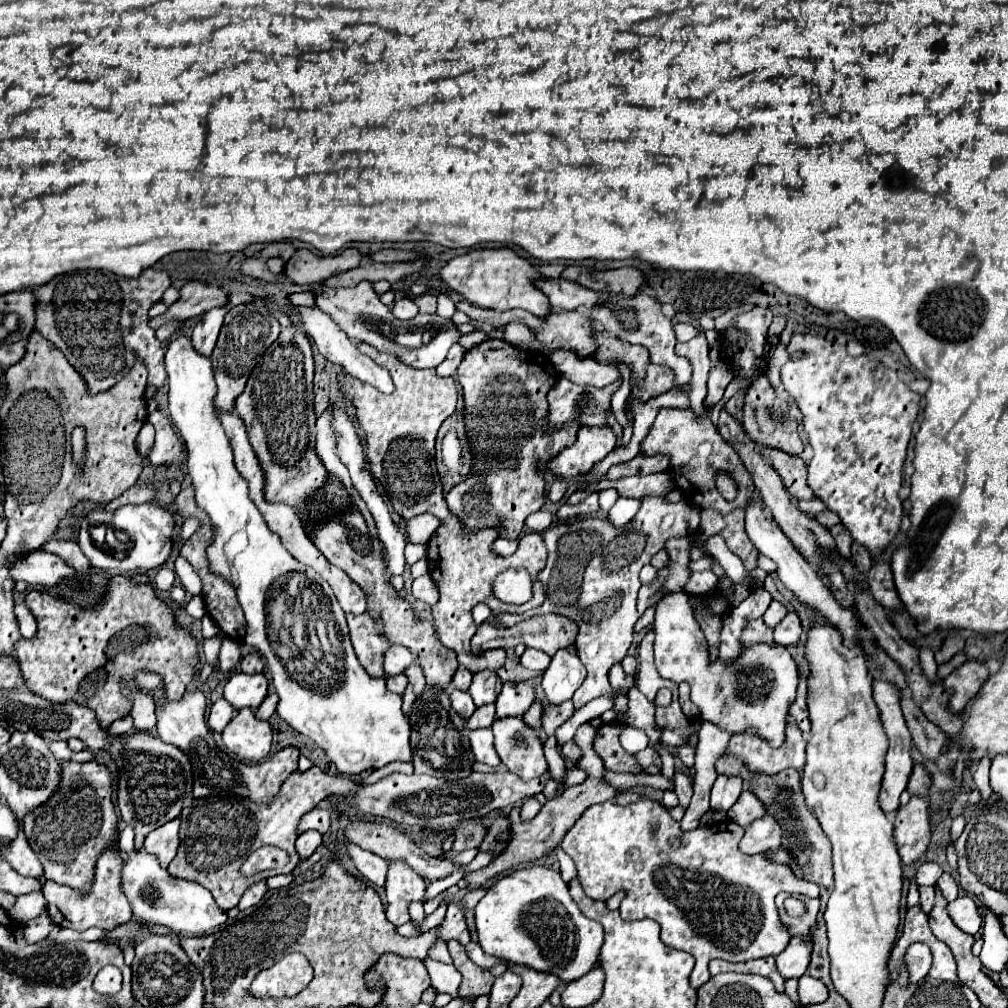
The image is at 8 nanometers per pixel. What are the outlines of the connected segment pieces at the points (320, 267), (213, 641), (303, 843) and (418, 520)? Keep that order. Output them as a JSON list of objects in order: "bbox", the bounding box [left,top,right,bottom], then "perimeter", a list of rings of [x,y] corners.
[{"bbox":[285,249,361,285],"perimeter":[[[299,249],[285,265],[285,275],[299,285],[317,283],[329,279],[335,273],[349,271],[361,263],[361,253],[357,249],[345,249],[339,255],[319,257],[307,249]]]},{"bbox":[203,633,223,665],"perimeter":[[[219,633],[217,637],[211,637],[211,639],[205,639],[205,641],[203,641],[203,653],[205,653],[207,663],[213,663],[213,665],[217,665],[217,663],[219,663],[217,655],[219,655],[221,639],[223,639],[223,633]]]},{"bbox":[295,831,321,863],"perimeter":[[[307,831],[307,833],[299,835],[299,837],[297,837],[297,843],[295,843],[295,851],[297,851],[297,855],[299,855],[299,863],[307,861],[307,859],[315,853],[315,849],[317,849],[319,845],[321,845],[321,833],[317,833],[317,831]]]},{"bbox":[405,513,441,543],"perimeter":[[[429,513],[413,517],[411,521],[405,523],[405,535],[409,543],[427,543],[431,533],[441,525],[441,521]]]}]

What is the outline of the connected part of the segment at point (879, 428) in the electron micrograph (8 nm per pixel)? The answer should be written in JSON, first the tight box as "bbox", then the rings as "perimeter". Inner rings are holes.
{"bbox":[781,335,921,557],"perimeter":[[[793,335],[787,351],[803,351],[801,359],[789,359],[783,365],[781,381],[803,413],[813,447],[809,487],[829,511],[841,517],[851,537],[877,557],[901,525],[903,507],[897,493],[921,397],[899,381],[893,369],[865,355],[851,357],[836,341]]]}

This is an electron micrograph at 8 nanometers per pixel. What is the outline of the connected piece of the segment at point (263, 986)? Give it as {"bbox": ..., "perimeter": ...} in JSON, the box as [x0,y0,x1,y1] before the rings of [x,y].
{"bbox":[249,953,313,997],"perimeter":[[[289,953],[279,959],[273,967],[259,971],[249,993],[253,997],[271,995],[297,995],[313,979],[313,967],[301,953]]]}

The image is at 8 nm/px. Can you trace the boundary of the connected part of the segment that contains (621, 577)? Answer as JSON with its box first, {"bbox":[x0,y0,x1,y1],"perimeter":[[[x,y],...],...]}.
{"bbox":[499,495,699,709],"perimeter":[[[645,495],[641,499],[641,507],[637,511],[637,515],[623,527],[613,527],[613,523],[609,519],[589,519],[589,531],[581,531],[581,533],[573,533],[575,537],[561,537],[559,541],[545,541],[547,549],[549,549],[549,561],[547,567],[537,575],[537,579],[545,585],[545,603],[539,609],[531,609],[523,615],[499,615],[499,621],[505,627],[511,627],[515,623],[519,623],[521,619],[539,615],[539,613],[557,613],[563,617],[569,617],[577,623],[579,633],[575,639],[575,647],[577,647],[577,657],[581,659],[581,663],[587,669],[587,679],[583,681],[583,685],[575,691],[573,695],[573,705],[575,709],[583,707],[587,701],[607,695],[613,691],[613,687],[609,685],[609,669],[623,661],[623,657],[627,655],[631,641],[633,641],[633,627],[639,619],[635,603],[637,603],[637,593],[641,587],[639,581],[639,571],[651,561],[651,557],[661,551],[665,547],[665,541],[669,537],[689,537],[691,529],[699,527],[699,507],[689,503],[689,501],[679,501],[679,503],[665,503],[665,497],[651,497]]]}

